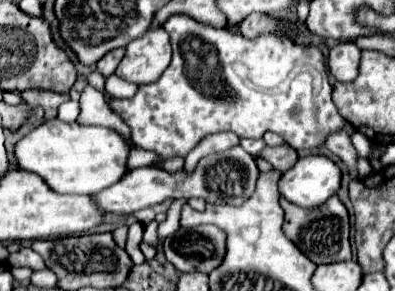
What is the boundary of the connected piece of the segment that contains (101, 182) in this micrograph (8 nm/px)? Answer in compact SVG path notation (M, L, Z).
M52 119L18 141L16 165L24 171L40 175L58 193L92 195L118 183L118 179L126 175L126 161L130 151L132 145L128 145L128 141L110 127L88 127Z

